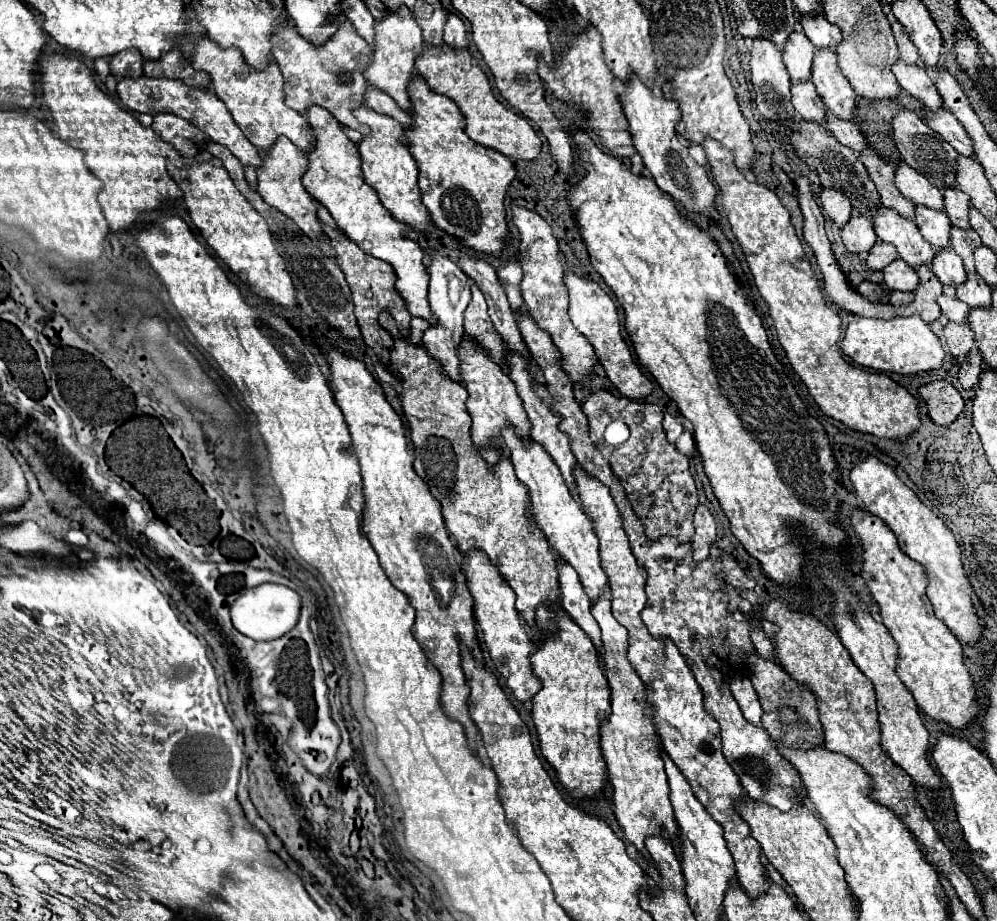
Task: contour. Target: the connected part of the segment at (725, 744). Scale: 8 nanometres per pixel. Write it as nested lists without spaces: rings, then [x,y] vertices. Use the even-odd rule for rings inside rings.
[[[697,658],[695,662],[697,664],[691,666],[691,670],[695,674],[697,684],[703,690],[705,708],[715,716],[715,720],[721,726],[723,756],[729,762],[729,766],[733,768],[733,772],[739,776],[741,786],[745,788],[747,796],[757,802],[767,802],[769,806],[773,806],[781,812],[789,812],[799,800],[803,800],[807,796],[801,778],[797,776],[797,770],[779,754],[777,744],[769,738],[769,734],[761,726],[753,726],[743,718],[735,698],[731,696],[729,682],[721,676],[721,672],[703,664],[703,658],[701,660]]]

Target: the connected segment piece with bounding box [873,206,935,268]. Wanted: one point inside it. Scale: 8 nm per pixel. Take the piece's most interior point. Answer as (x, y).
(889, 226)

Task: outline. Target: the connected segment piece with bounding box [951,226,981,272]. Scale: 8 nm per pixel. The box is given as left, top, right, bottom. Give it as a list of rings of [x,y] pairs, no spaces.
[[[951,226],[951,248],[963,258],[963,264],[965,264],[967,272],[975,272],[973,248],[977,244],[981,244],[981,238],[977,236],[977,232],[973,232],[971,228],[961,230],[957,226]]]

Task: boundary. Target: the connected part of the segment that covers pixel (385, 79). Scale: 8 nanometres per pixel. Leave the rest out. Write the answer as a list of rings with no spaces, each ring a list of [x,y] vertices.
[[[399,8],[399,12],[387,12],[383,22],[375,24],[375,52],[373,52],[373,64],[365,70],[365,78],[369,84],[381,88],[381,92],[387,92],[397,100],[399,108],[405,108],[405,112],[411,114],[411,102],[407,88],[411,84],[411,78],[415,76],[415,60],[421,56],[421,48],[425,48],[425,40],[421,36],[419,24],[413,20],[409,8]]]

